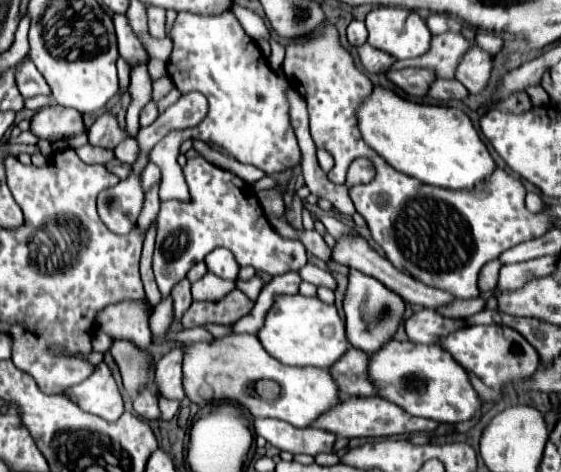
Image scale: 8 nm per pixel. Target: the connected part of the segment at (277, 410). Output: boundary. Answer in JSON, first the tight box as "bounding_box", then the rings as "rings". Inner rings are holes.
{"bounding_box":[184,334,338,426],"rings":[[[228,334],[212,342],[184,344],[184,392],[190,402],[204,406],[220,400],[236,402],[254,418],[278,418],[292,426],[310,426],[316,416],[324,414],[338,402],[338,388],[330,374],[322,368],[286,366],[262,350],[260,340],[252,334]],[[258,380],[274,380],[280,384],[276,400],[262,400],[254,392]]]}

